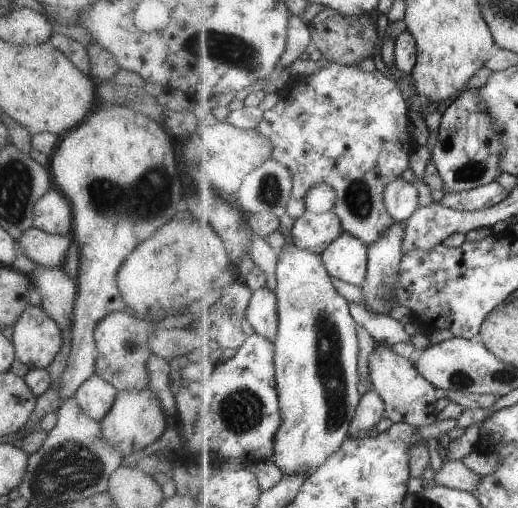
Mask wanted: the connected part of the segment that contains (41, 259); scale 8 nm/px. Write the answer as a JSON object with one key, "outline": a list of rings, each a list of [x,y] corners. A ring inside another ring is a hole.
{"outline":[[[37,228],[23,230],[16,243],[17,251],[35,264],[46,268],[62,267],[71,235],[48,234]]]}

